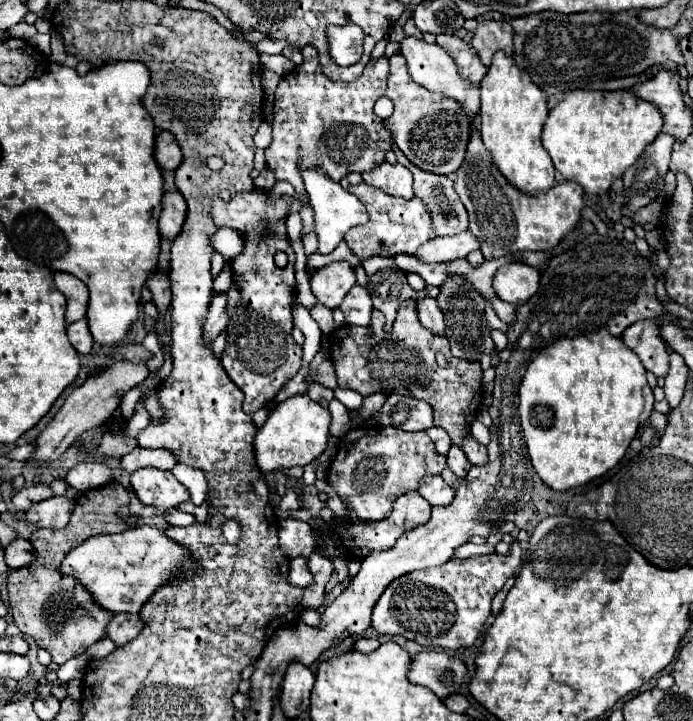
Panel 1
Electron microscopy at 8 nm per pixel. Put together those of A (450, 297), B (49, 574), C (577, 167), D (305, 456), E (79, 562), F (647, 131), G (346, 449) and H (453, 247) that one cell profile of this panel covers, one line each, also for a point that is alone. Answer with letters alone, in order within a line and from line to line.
A
B
C F
D
E
G
H

